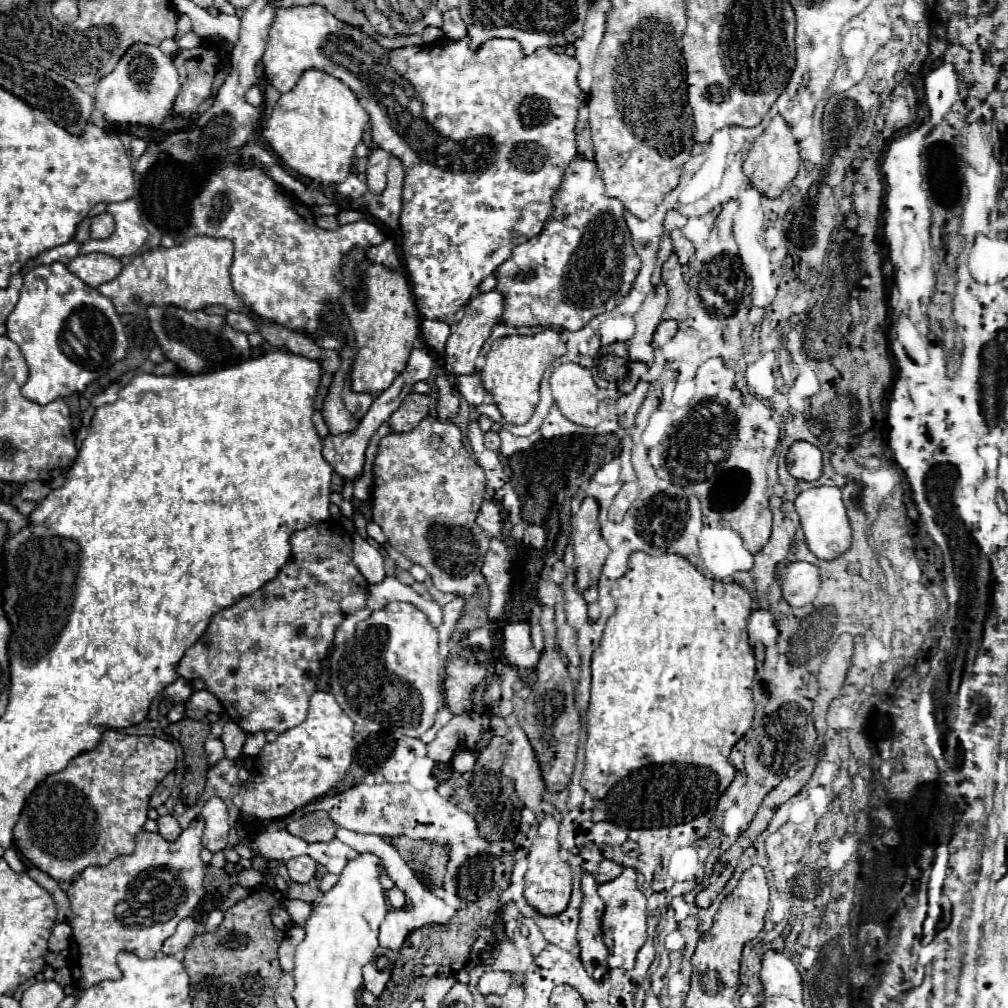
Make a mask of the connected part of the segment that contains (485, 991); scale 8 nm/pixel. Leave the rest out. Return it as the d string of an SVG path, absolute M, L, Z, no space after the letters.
M484 972L482 978L478 980L478 992L482 996L504 994L510 984L512 984L512 980L510 980L508 972Z

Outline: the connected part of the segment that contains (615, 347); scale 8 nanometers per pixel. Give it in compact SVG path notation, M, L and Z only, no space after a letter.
M616 342L616 344L610 344L610 346L602 346L600 356L606 356L606 354L616 354L620 358L628 358L628 350L626 350L626 344L624 342Z

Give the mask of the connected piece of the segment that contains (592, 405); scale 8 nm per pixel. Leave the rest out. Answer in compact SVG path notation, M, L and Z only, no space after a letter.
M560 364L552 376L550 376L550 388L552 388L552 396L556 400L558 410L562 412L564 418L568 418L570 422L578 424L578 426L588 426L588 428L596 428L600 424L600 416L598 416L598 388L594 384L592 372L588 368L582 368L578 364Z

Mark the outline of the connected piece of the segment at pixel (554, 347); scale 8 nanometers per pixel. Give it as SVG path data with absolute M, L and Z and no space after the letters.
M542 328L532 336L504 336L492 344L482 368L484 388L494 396L498 410L508 424L526 424L540 400L540 380L552 360L566 354L566 342L554 328Z

